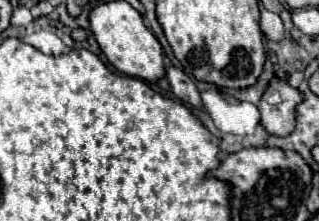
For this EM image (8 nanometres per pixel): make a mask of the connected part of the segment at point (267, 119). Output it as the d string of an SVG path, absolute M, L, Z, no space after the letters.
M274 79L258 105L262 115L262 127L276 137L286 137L296 125L296 105L302 101L302 93L288 83Z

